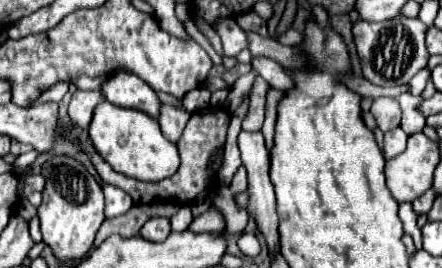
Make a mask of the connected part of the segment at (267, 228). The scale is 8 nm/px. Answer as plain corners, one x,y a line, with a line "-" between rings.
241,131
239,133
239,151
241,151
241,159
243,165
247,167
248,187
247,192
251,195
251,207
249,207
249,215
255,219
259,231
263,233
269,251
273,251
273,247
279,245
279,221
277,221
276,197
273,184
270,180
270,161
265,149
265,139
263,133
247,133

